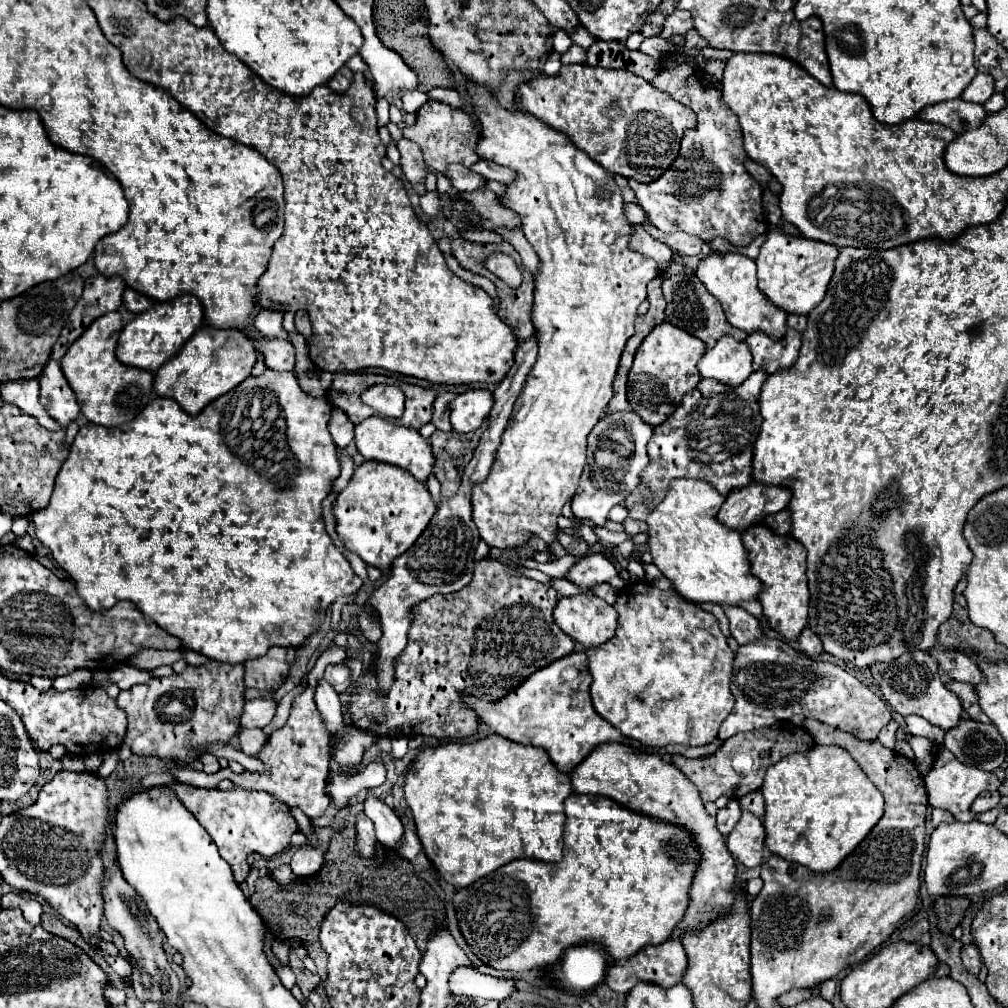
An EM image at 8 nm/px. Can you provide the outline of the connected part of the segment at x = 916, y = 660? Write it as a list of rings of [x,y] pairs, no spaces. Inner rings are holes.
[[[906,652],[894,662],[874,664],[870,672],[882,690],[884,702],[890,704],[898,714],[922,716],[924,720],[942,730],[950,730],[962,720],[962,704],[958,696],[942,684],[938,676],[938,662],[934,662],[928,652],[916,652],[916,656],[912,652]]]

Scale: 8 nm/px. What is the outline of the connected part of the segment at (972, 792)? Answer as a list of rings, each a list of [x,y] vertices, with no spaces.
[[[944,746],[938,748],[938,754],[936,754],[934,780],[926,780],[930,806],[944,808],[944,810],[952,812],[952,816],[956,820],[962,820],[962,822],[964,822],[964,814],[970,814],[970,804],[974,802],[974,798],[980,792],[984,792],[984,790],[998,790],[1000,786],[1002,786],[1002,780],[998,780],[998,776],[994,772],[986,772],[986,770],[980,770],[976,766],[966,766],[966,764],[958,762],[954,758],[954,754],[950,750],[946,750]]]

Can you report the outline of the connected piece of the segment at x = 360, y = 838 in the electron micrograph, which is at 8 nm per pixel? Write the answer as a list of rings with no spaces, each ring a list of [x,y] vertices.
[[[366,814],[356,816],[356,830],[358,830],[358,836],[356,836],[358,850],[364,858],[370,858],[374,854],[374,846],[378,844],[378,840],[374,834],[374,824],[370,822],[370,818]]]

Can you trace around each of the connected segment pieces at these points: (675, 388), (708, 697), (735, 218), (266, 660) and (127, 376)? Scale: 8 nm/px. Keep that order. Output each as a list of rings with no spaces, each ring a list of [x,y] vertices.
[[[670,322],[658,324],[640,344],[634,366],[628,374],[628,402],[632,410],[636,410],[650,426],[662,424],[678,408],[682,396],[694,390],[702,380],[696,370],[696,362],[704,352],[706,344],[702,340],[686,334]]]
[[[646,582],[628,584],[614,608],[618,612],[616,636],[586,654],[594,678],[590,696],[596,712],[624,736],[640,740],[644,746],[704,746],[714,742],[720,724],[734,706],[734,696],[728,688],[734,652],[728,648],[716,618],[696,604],[682,600],[674,590],[658,590]]]
[[[678,64],[670,70],[660,70],[652,84],[690,108],[698,118],[698,126],[684,134],[680,154],[664,176],[652,184],[630,180],[638,204],[662,232],[686,232],[706,242],[720,236],[736,248],[748,246],[756,236],[766,232],[768,222],[760,202],[762,188],[742,164],[746,154],[738,116],[722,102],[720,90],[700,82],[700,72],[694,66]]]
[[[272,646],[268,654],[244,662],[244,668],[246,668],[246,674],[244,674],[246,688],[278,690],[288,678],[286,650]]]
[[[118,312],[104,314],[102,318],[94,320],[88,326],[86,334],[82,334],[82,338],[78,338],[78,342],[74,342],[60,360],[62,372],[74,390],[86,420],[106,428],[118,428],[134,420],[152,400],[152,392],[154,392],[152,390],[154,376],[150,372],[140,368],[130,368],[118,362],[114,350],[118,344],[120,330],[122,330],[120,314]]]

